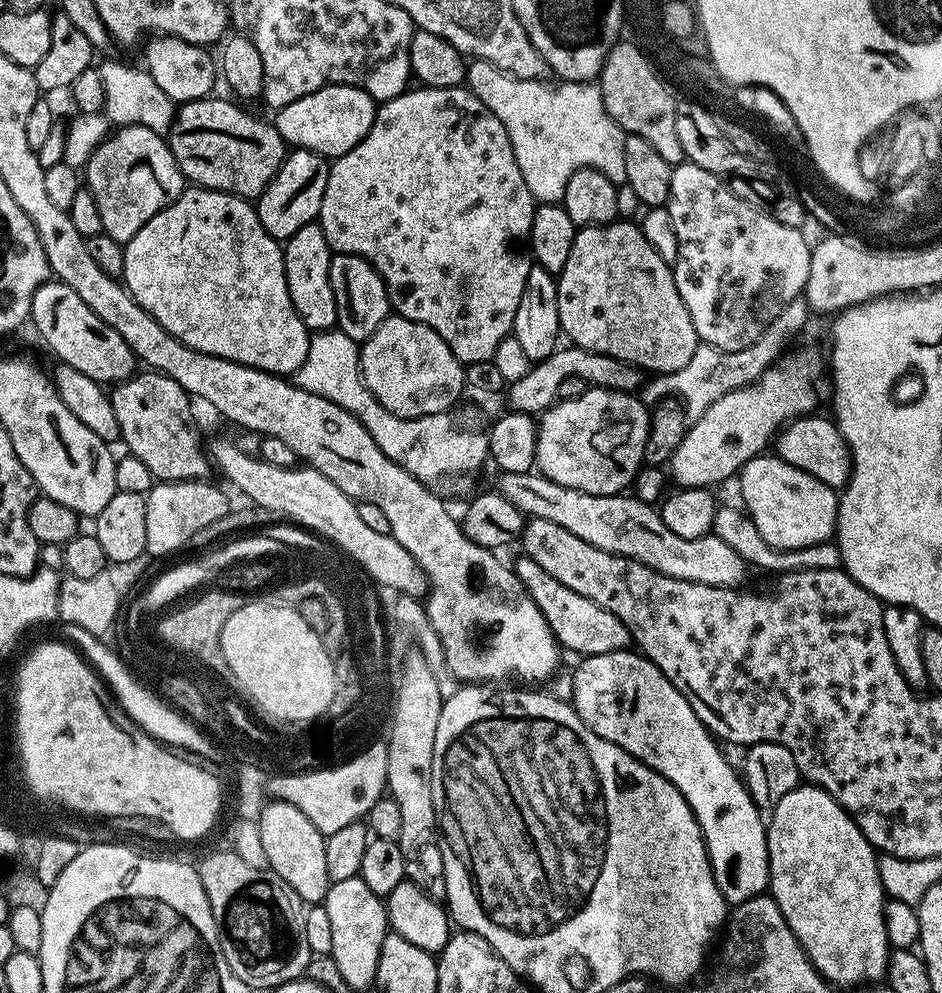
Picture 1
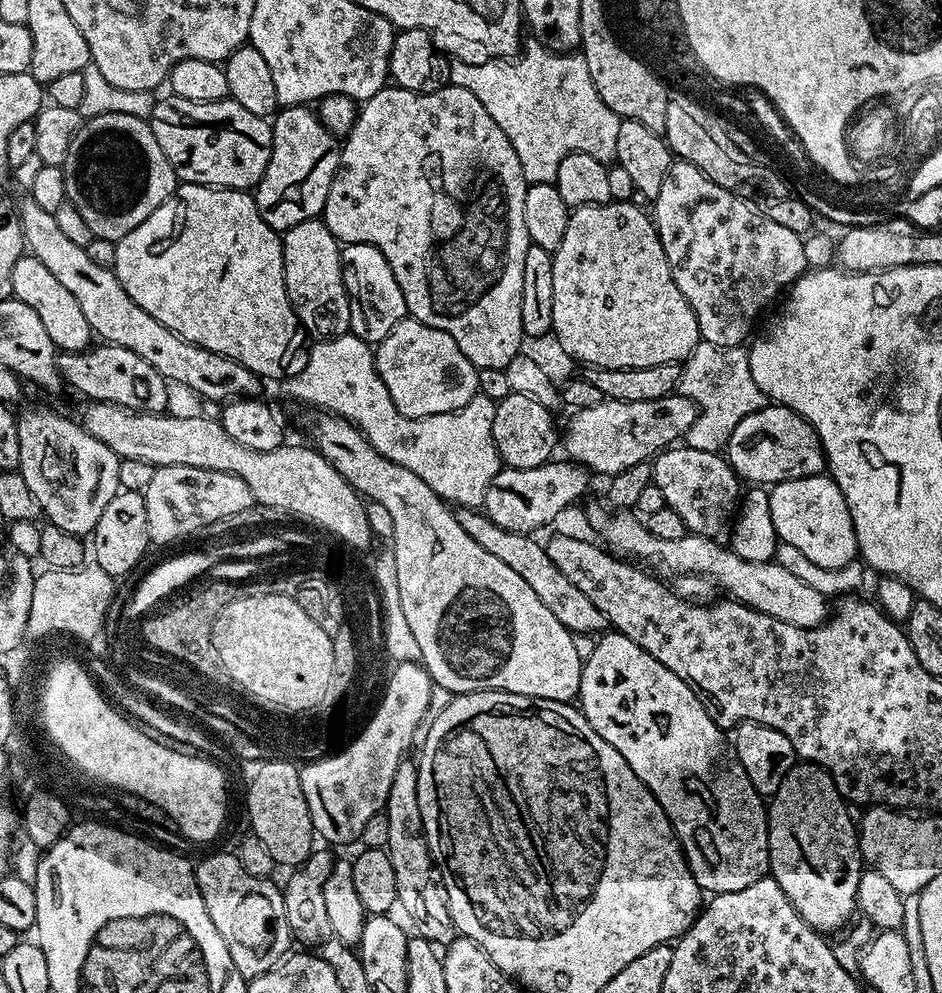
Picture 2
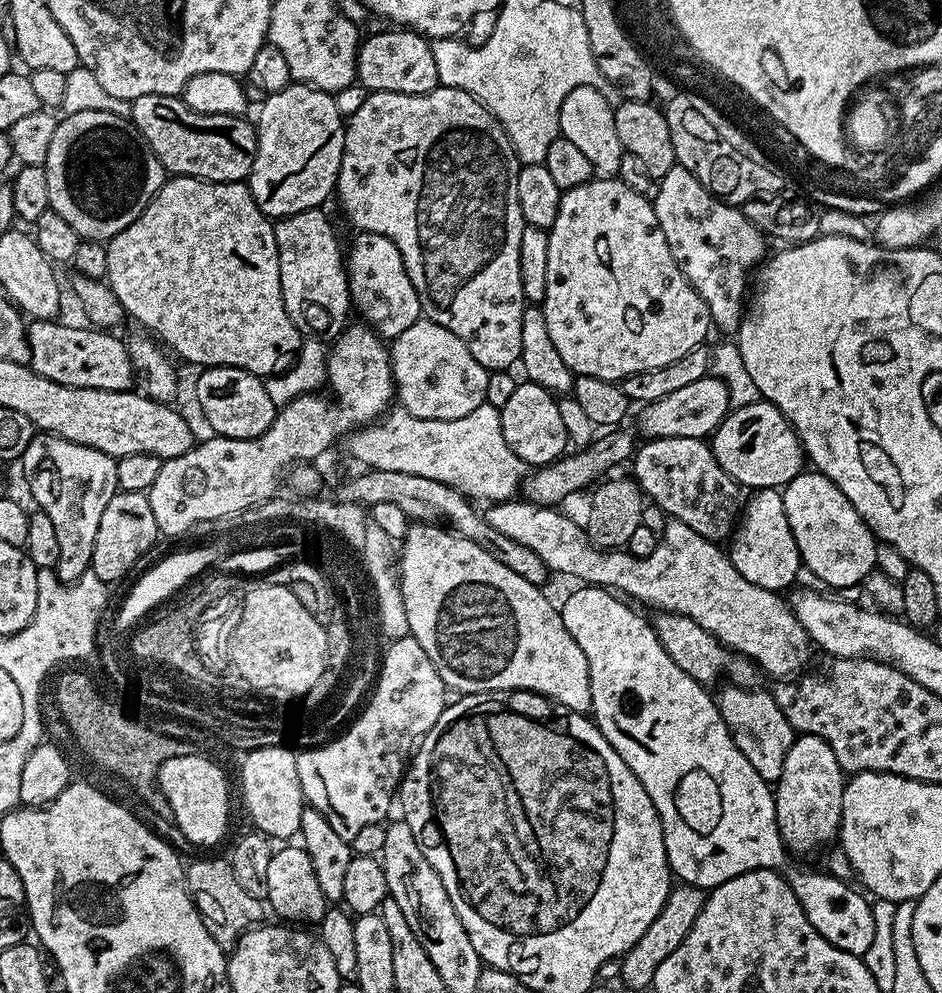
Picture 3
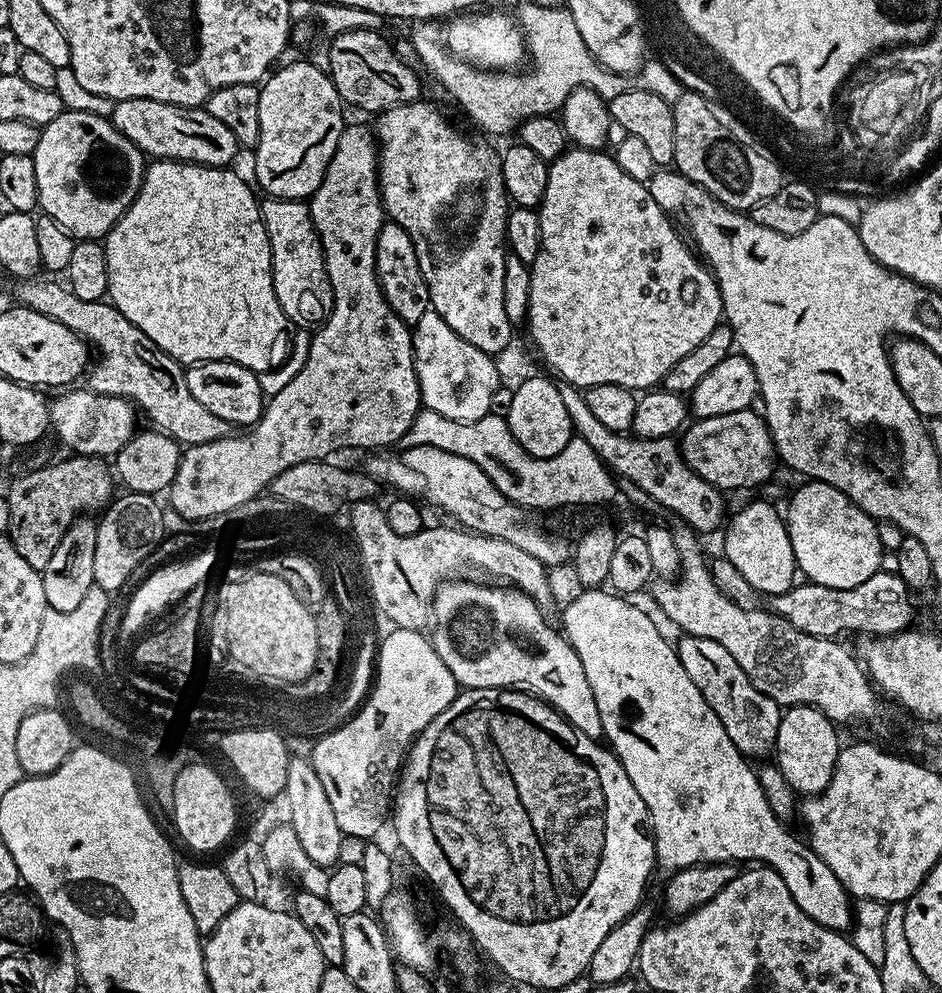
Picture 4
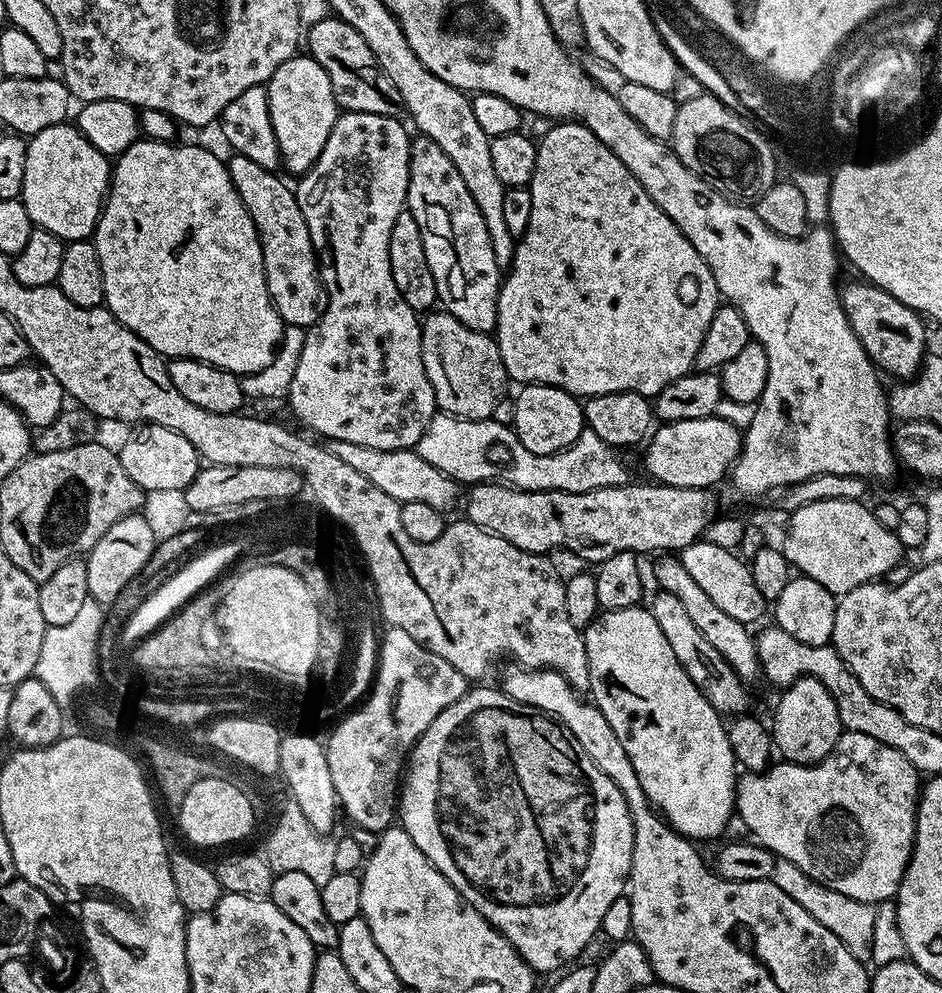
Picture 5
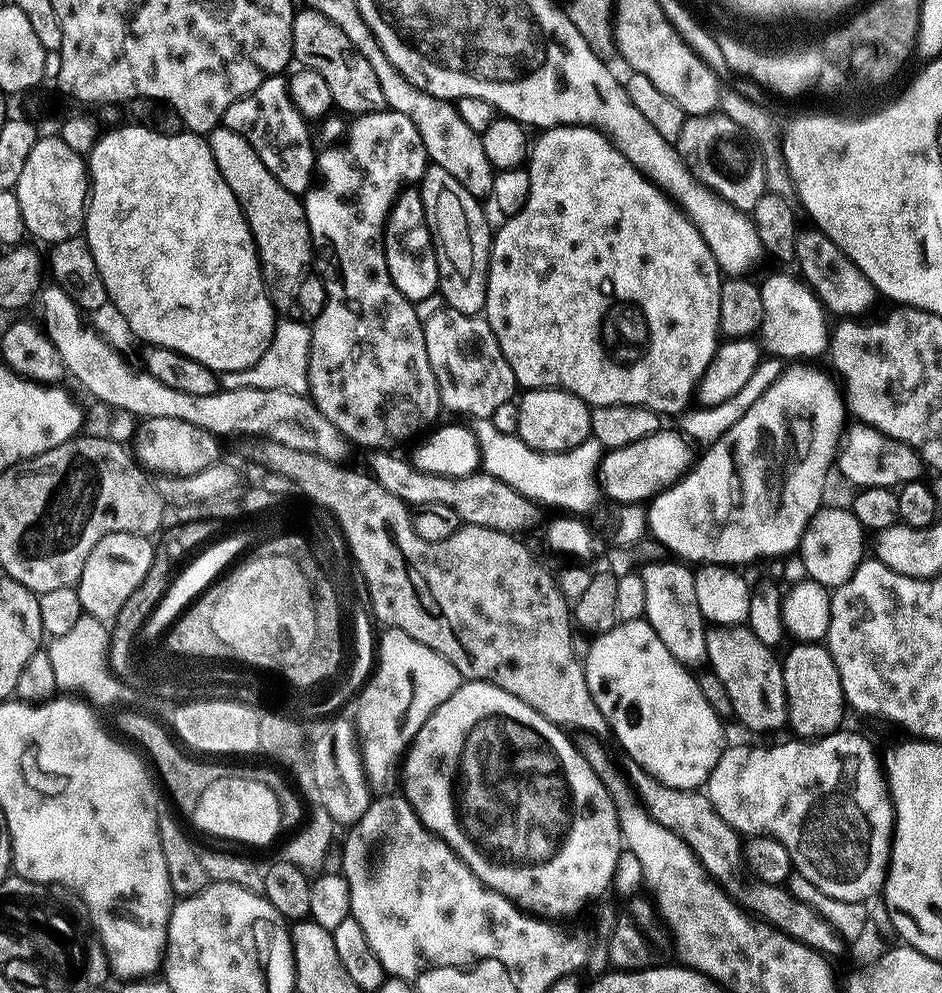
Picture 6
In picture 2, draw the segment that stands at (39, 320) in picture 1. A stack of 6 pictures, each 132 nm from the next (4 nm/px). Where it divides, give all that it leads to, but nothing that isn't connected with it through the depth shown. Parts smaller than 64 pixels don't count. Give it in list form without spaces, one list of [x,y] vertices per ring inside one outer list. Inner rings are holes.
[[[25,254],[14,262],[12,296],[26,302],[26,306],[38,314],[46,334],[50,334],[50,342],[54,342],[60,352],[83,352],[93,343],[94,333],[90,322],[86,322],[86,314],[82,314],[82,306],[78,306],[74,294],[70,294],[70,290],[66,290],[66,286],[62,286],[38,258]]]

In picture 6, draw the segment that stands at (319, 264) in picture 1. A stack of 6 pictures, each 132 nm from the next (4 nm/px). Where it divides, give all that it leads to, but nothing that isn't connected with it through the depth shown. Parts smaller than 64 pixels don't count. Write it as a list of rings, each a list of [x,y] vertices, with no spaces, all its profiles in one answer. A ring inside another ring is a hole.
[[[223,126],[207,133],[206,139],[210,150],[214,154],[214,162],[226,178],[226,186],[234,194],[234,198],[240,203],[242,214],[246,218],[248,228],[252,231],[252,237],[256,243],[256,253],[260,256],[260,270],[264,274],[264,286],[268,289],[268,296],[272,299],[272,307],[276,309],[281,317],[301,322],[311,322],[324,309],[324,282],[314,267],[314,249],[312,246],[312,235],[306,222],[306,214],[301,197],[294,195],[270,170],[266,170],[266,162],[258,158],[254,146],[242,138],[234,130]]]

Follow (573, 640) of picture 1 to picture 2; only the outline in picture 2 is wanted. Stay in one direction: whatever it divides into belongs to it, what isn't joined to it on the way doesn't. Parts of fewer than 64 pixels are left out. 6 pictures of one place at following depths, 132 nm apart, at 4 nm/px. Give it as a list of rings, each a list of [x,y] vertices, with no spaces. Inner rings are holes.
[[[460,508],[456,512],[456,521],[462,530],[466,530],[466,534],[470,534],[470,538],[474,538],[474,542],[478,542],[478,546],[482,546],[482,550],[494,554],[494,558],[506,562],[514,574],[519,574],[526,581],[526,586],[538,594],[538,602],[542,602],[542,606],[546,606],[546,610],[550,610],[550,614],[554,614],[554,618],[558,618],[558,622],[562,622],[569,632],[600,634],[609,627],[607,616],[598,610],[598,606],[594,606],[594,602],[590,602],[590,598],[586,598],[586,594],[582,594],[582,590],[578,590],[578,586],[570,582],[570,578],[566,578],[566,574],[562,574],[562,570],[558,570],[558,566],[554,566],[554,562],[550,562],[547,547],[541,541],[539,544],[535,535],[502,530],[500,526],[494,526],[483,511],[471,508]]]

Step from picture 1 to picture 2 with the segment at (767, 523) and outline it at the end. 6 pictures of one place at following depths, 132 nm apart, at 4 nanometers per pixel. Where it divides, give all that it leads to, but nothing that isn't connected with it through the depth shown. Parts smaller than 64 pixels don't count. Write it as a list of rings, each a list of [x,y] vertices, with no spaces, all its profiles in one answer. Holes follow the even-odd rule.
[[[831,475],[803,476],[771,485],[768,497],[777,537],[795,549],[802,550],[815,565],[842,568],[857,559],[850,506],[846,506],[846,498]]]

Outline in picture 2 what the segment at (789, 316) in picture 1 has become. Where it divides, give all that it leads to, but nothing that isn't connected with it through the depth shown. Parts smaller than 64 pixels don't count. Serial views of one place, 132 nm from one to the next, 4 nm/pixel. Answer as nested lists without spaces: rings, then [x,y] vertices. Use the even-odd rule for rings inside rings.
[[[703,342],[697,344],[688,359],[683,361],[678,392],[679,395],[693,400],[698,409],[696,425],[686,434],[687,447],[694,450],[720,452],[727,445],[734,426],[738,426],[738,422],[742,422],[742,418],[766,407],[766,397],[762,394],[762,390],[758,390],[758,382],[754,382],[754,374],[750,374],[748,354],[743,347],[723,348]]]

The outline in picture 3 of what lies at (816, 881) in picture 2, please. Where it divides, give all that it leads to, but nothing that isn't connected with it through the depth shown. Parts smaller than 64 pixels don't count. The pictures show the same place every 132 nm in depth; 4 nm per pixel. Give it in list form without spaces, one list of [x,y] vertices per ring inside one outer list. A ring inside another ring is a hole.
[[[803,734],[793,739],[780,779],[774,784],[776,821],[780,836],[784,839],[784,847],[789,853],[804,858],[819,844],[831,845],[837,839],[845,783],[845,773],[840,771],[838,758],[834,758],[834,750],[830,750],[826,741]]]

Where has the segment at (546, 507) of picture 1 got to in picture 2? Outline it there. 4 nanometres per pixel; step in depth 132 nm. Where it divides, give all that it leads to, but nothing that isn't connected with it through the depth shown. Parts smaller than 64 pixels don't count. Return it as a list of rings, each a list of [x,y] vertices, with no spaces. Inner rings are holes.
[[[601,504],[587,506],[589,524],[597,537],[615,553],[626,558],[635,558],[637,561],[649,560],[652,564],[661,564],[666,571],[672,572],[671,574],[704,576],[712,581],[717,589],[725,588],[728,591],[725,593],[731,599],[738,600],[762,614],[770,614],[770,618],[778,618],[778,622],[790,622],[790,626],[817,628],[829,619],[829,597],[814,590],[809,583],[802,582],[797,575],[790,574],[777,562],[746,562],[746,558],[738,558],[738,554],[734,554],[731,547],[724,545],[723,548],[719,544],[721,541],[711,536],[686,534],[677,540],[654,538],[647,523],[635,511],[612,511]]]

